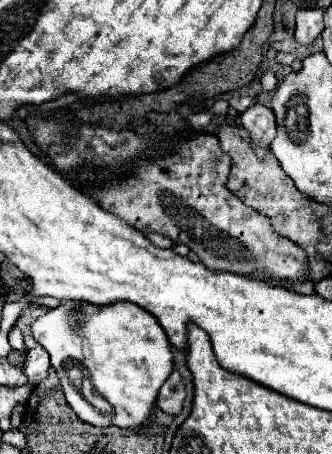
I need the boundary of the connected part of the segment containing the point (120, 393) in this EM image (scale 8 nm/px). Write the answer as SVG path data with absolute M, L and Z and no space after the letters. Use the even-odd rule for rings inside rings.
M71 300L61 302L61 306L33 322L33 338L49 352L51 366L59 374L69 406L81 420L93 426L113 424L131 430L145 426L155 406L155 396L173 370L167 334L163 334L163 328L147 310L133 302L117 302L115 306L95 306ZM83 378L89 378L93 390L111 404L111 418L101 418L99 410L83 398Z

